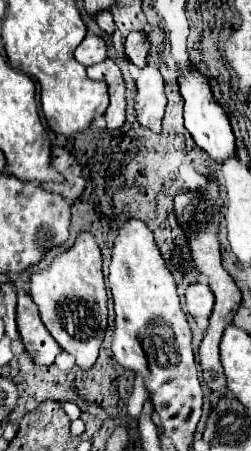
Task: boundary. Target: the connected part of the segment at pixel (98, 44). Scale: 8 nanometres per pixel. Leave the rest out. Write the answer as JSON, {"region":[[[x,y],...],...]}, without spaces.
{"region":[[[87,36],[75,50],[75,58],[77,62],[81,62],[83,66],[91,66],[97,64],[101,60],[107,58],[107,46],[105,40],[101,36]]]}

